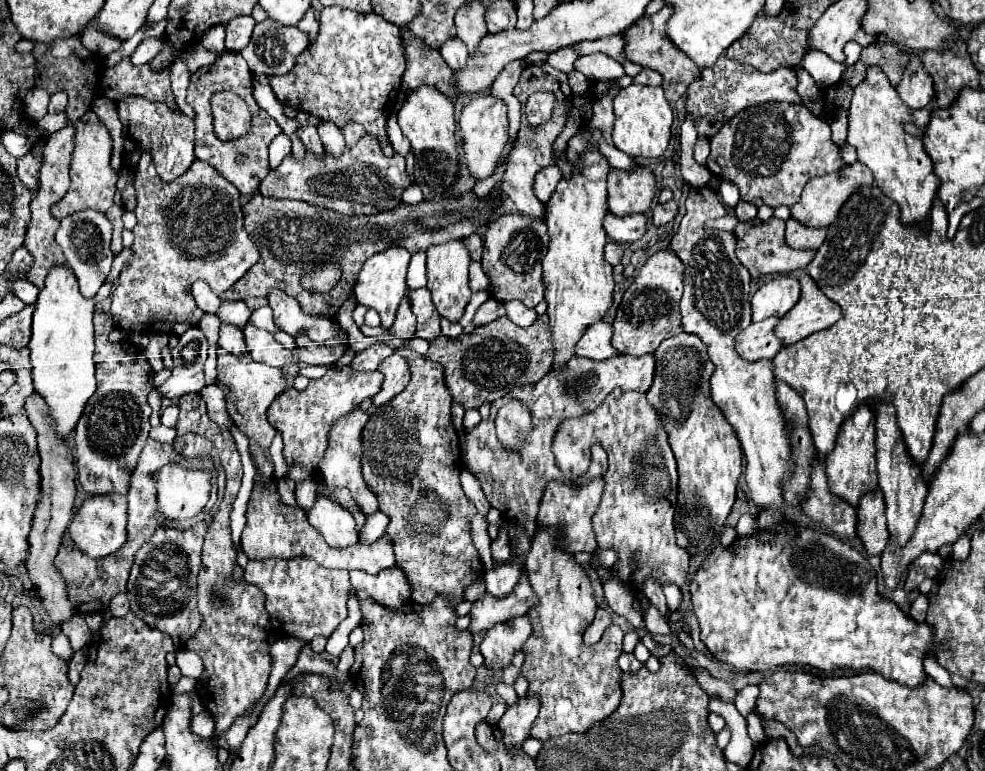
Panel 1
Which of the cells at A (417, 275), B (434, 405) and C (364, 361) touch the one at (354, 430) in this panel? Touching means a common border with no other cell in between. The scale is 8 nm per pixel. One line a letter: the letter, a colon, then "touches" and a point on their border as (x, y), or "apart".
A: apart
B: touches (361, 436)
C: apart

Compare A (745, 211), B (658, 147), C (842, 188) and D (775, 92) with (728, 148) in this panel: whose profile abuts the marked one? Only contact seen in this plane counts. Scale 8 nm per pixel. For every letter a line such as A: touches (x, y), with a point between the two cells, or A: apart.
A: touches (748, 202)
B: apart
C: touches (813, 178)
D: touches (759, 104)

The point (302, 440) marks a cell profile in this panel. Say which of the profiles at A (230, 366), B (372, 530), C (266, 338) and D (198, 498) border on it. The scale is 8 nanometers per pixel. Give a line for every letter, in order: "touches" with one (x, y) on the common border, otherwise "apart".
A: touches (267, 410)
B: apart
C: apart
D: apart

